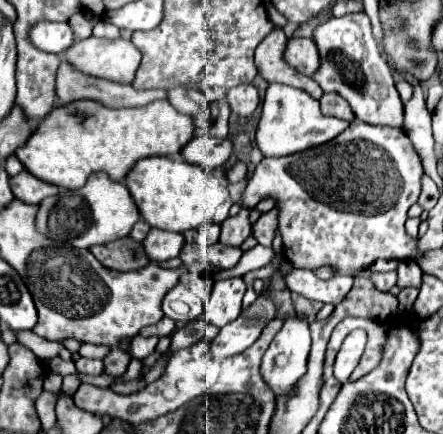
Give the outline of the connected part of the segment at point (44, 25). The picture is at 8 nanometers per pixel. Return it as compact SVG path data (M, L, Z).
M40 21L38 25L34 25L30 41L46 53L64 53L68 47L76 43L74 31L68 23L52 23L52 21Z

